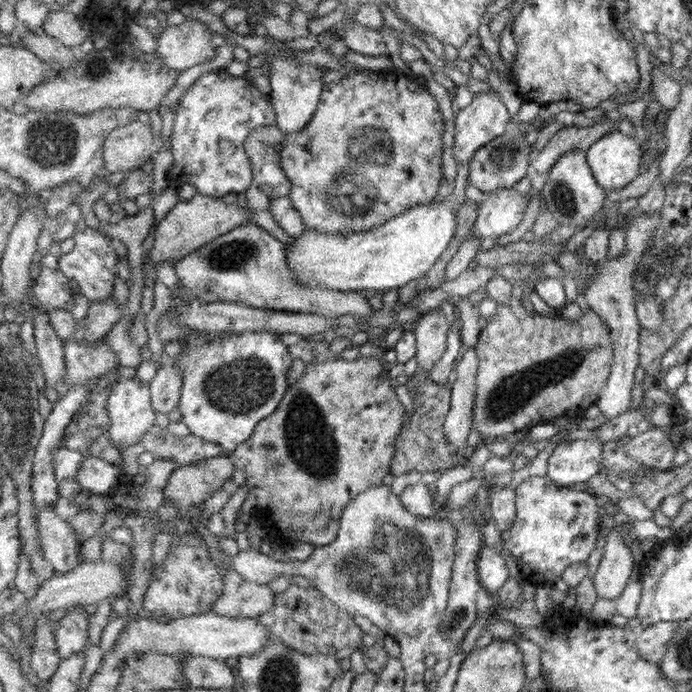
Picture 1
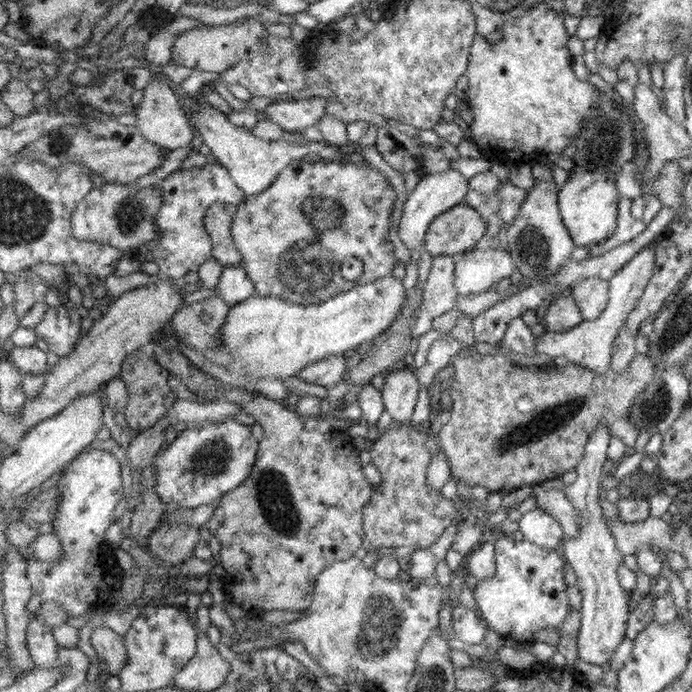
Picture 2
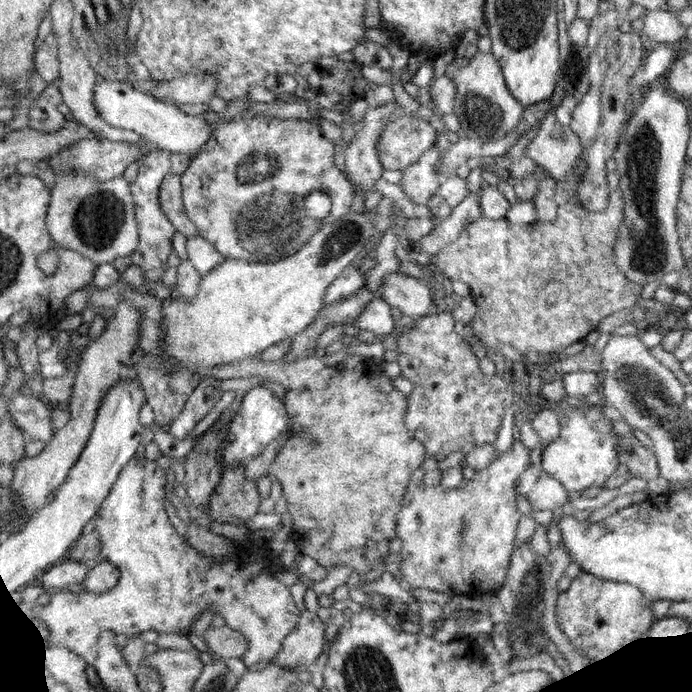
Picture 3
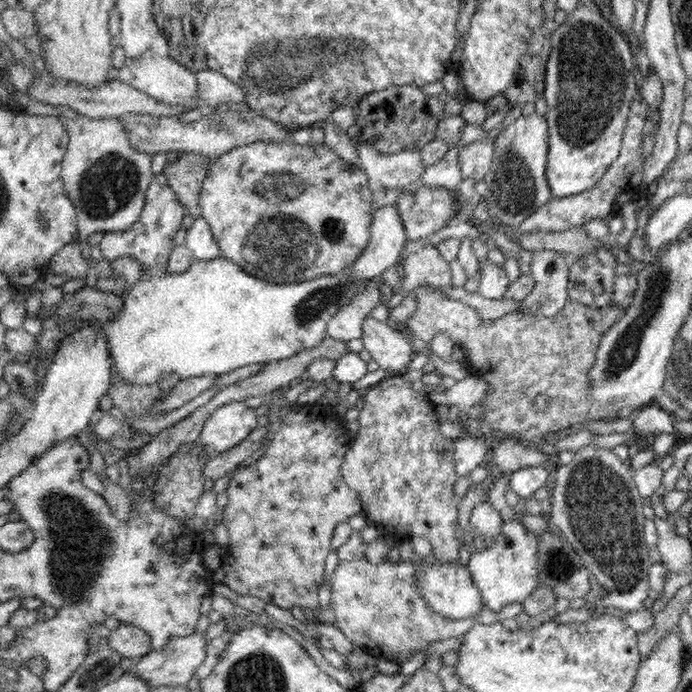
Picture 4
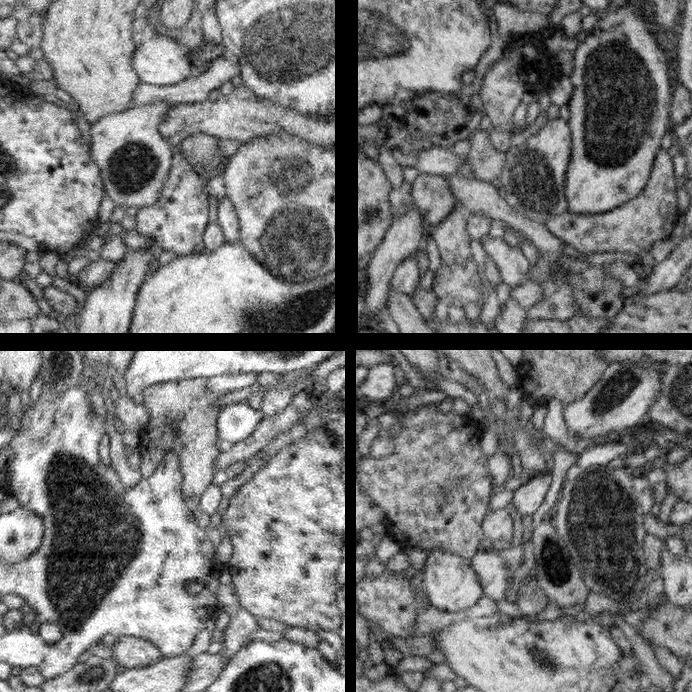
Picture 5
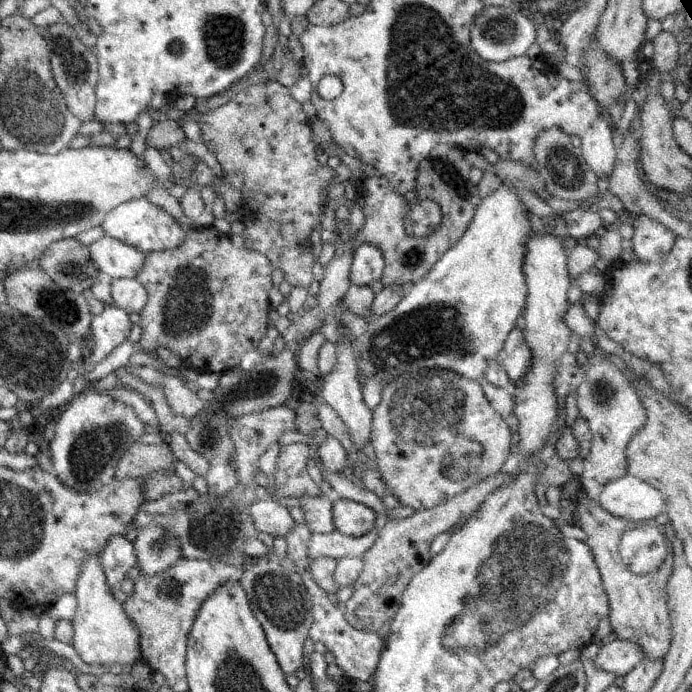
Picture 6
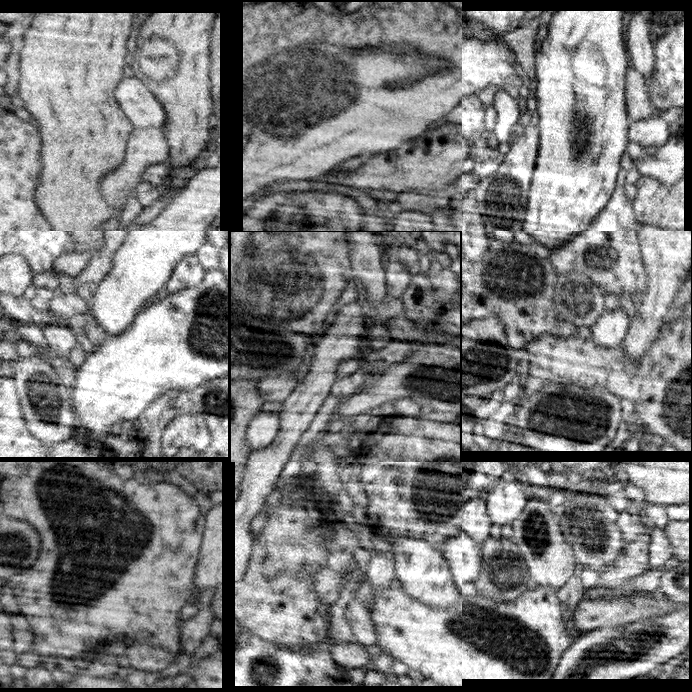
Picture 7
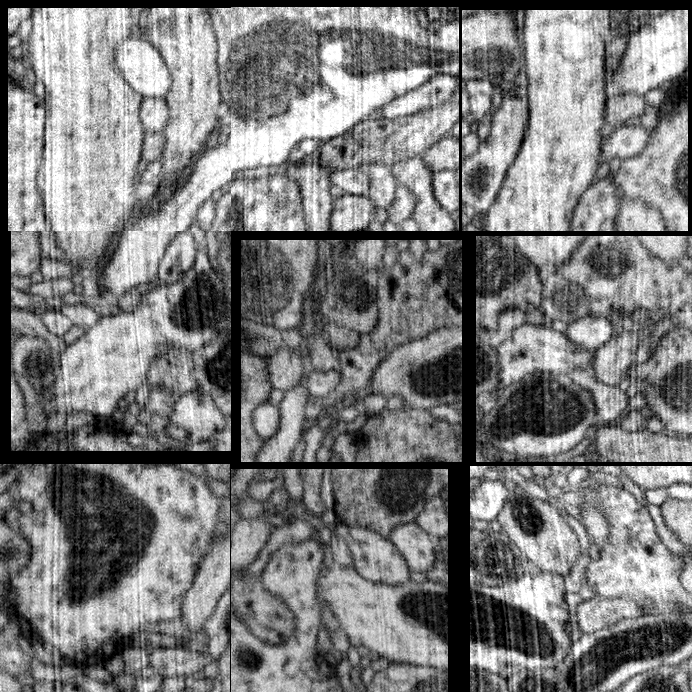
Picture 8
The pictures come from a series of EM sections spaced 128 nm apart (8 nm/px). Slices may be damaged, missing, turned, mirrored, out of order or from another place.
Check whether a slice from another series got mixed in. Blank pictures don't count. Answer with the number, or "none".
none

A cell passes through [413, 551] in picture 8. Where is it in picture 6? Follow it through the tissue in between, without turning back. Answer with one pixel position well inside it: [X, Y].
[112, 261]

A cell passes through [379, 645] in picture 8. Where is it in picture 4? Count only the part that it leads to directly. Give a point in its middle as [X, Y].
[578, 677]

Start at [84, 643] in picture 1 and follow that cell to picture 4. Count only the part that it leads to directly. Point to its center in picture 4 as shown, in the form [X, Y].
[93, 568]

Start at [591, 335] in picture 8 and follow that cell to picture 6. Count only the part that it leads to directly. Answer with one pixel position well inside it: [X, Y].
[117, 558]

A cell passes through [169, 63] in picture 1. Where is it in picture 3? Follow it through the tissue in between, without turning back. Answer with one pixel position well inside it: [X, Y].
[78, 80]

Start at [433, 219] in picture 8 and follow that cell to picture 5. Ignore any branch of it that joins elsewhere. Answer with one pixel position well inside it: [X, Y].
[514, 265]

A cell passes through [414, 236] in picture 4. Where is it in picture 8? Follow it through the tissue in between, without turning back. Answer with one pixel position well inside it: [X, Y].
[354, 213]

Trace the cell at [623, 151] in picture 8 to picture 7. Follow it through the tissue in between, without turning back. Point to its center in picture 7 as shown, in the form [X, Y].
[670, 162]

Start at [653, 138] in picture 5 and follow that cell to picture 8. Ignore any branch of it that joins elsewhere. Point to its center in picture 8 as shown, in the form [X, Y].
[566, 28]

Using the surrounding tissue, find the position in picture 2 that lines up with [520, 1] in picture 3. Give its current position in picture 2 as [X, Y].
[599, 141]

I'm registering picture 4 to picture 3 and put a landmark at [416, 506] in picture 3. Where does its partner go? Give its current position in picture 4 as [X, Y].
[347, 557]

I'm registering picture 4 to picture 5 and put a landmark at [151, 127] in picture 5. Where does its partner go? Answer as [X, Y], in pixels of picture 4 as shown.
[128, 137]

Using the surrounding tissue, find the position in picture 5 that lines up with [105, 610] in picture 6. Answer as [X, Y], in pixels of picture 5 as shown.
[678, 264]

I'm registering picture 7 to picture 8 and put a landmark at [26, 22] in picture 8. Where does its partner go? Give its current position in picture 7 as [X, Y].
[12, 53]

